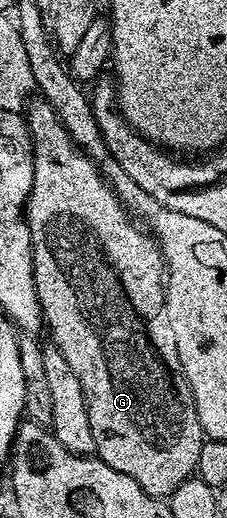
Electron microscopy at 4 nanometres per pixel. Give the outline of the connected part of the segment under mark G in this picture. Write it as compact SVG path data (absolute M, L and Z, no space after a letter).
M41 97L29 100L24 111L26 127L30 130L30 141L34 145L34 172L32 173L32 189L26 202L26 221L30 224L30 240L32 241L32 265L34 266L34 280L36 281L36 297L40 301L40 309L48 335L52 338L53 346L68 361L72 373L76 373L80 381L80 389L84 389L84 401L88 405L88 421L92 424L92 441L97 458L103 459L109 467L116 469L116 473L124 473L124 477L132 477L144 493L152 497L165 500L185 479L191 478L197 472L200 461L200 449L204 442L200 417L196 417L196 405L192 397L192 389L188 381L182 376L181 370L172 362L177 360L176 337L172 333L172 325L168 325L166 312L166 288L164 286L164 264L162 250L158 248L158 240L143 229L132 218L126 206L118 200L106 178L101 173L99 164L89 155L84 154L72 141L72 137L64 129L51 103Z

